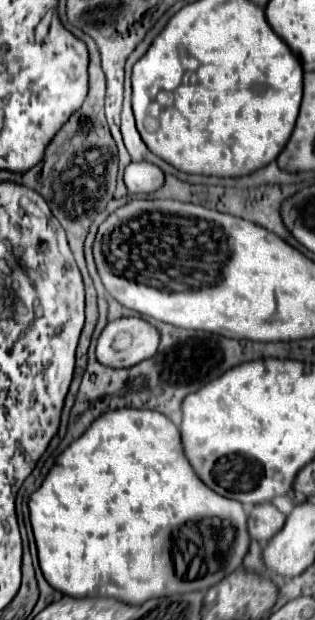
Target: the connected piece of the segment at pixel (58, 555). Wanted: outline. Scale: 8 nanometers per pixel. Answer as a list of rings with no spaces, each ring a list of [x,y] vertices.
[[[122,408],[122,410],[108,412],[106,416],[100,416],[98,420],[94,420],[92,426],[56,458],[56,464],[48,472],[42,486],[30,496],[28,506],[30,506],[30,520],[32,520],[32,530],[34,530],[36,546],[38,546],[40,570],[42,570],[46,582],[54,590],[58,590],[66,596],[74,596],[74,598],[108,596],[108,598],[122,600],[124,604],[142,604],[150,598],[158,598],[158,596],[172,596],[172,594],[194,592],[194,590],[204,592],[210,586],[218,584],[228,574],[232,574],[236,568],[240,568],[242,560],[248,552],[248,546],[250,546],[244,506],[238,504],[236,500],[218,496],[214,490],[206,488],[206,484],[202,484],[202,480],[198,480],[196,472],[192,470],[190,462],[184,456],[180,428],[170,418],[166,418],[164,414],[154,412],[154,410]]]

